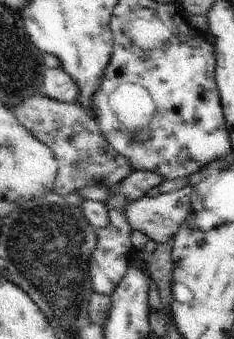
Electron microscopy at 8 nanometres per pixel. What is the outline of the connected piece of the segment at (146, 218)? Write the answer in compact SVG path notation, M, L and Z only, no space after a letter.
M189 185L157 197L145 196L127 205L127 221L133 231L141 231L157 245L173 239L185 219L191 217L191 193L196 185Z

